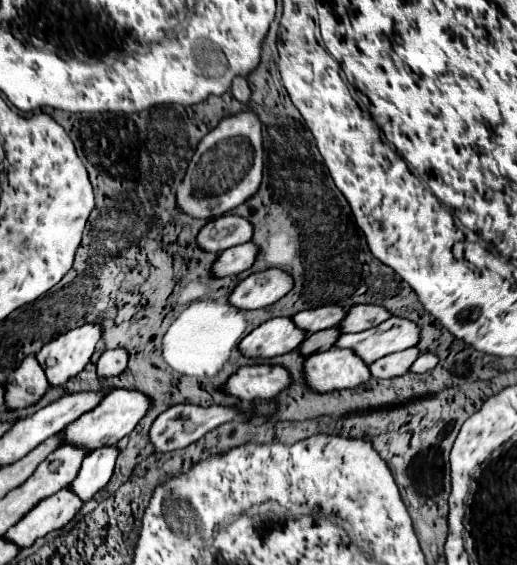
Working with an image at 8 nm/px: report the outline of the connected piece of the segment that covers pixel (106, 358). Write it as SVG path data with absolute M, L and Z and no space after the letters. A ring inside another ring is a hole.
M106 350L102 352L100 360L98 360L98 366L96 366L96 372L100 376L100 380L108 380L112 376L118 376L126 370L126 350Z

